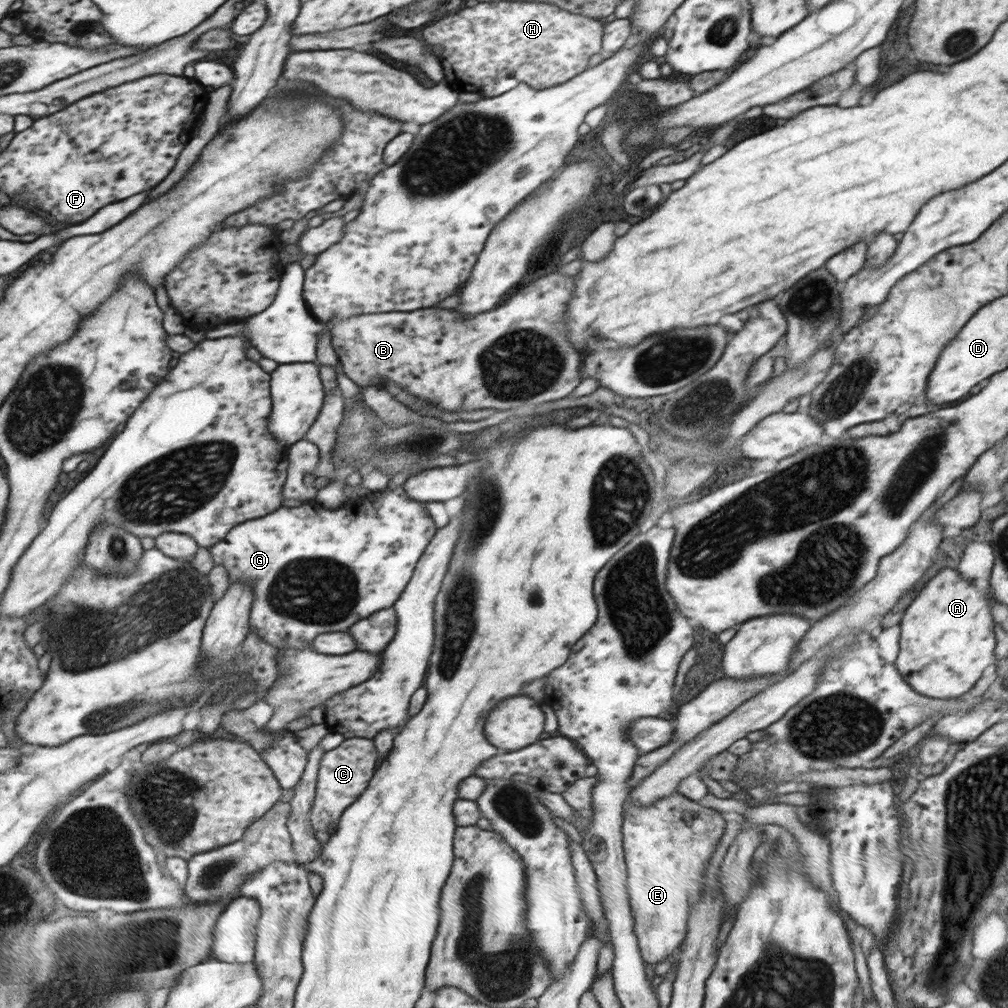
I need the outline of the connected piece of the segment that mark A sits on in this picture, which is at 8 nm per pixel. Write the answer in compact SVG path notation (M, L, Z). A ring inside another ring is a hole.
M946 568L946 570L942 570L942 572L938 572L938 574L936 574L932 579L930 579L930 581L928 581L928 583L920 591L918 596L916 596L916 600L914 600L914 602L912 602L912 600L910 600L910 606L905 606L905 608L908 608L908 610L906 610L906 612L904 612L904 615L902 616L902 620L899 623L899 627L901 628L901 635L899 638L899 653L898 653L898 656L897 656L897 659L896 659L896 662L894 665L899 670L901 677L908 684L910 684L910 686L916 692L918 692L918 694L922 694L923 696L926 696L926 697L930 696L930 698L935 698L935 699L951 699L951 698L958 698L958 696L962 696L962 694L966 694L966 692L968 692L968 690L972 690L972 688L974 688L974 684L976 684L976 682L978 682L978 678L980 678L980 676L982 676L982 672L984 672L984 670L986 670L986 668L988 668L988 666L990 666L990 664L992 664L992 660L994 660L994 656L992 656L992 654L994 654L994 646L996 646L996 639L997 639L997 638L994 638L994 630L997 630L997 626L999 626L999 625L997 624L996 628L994 628L995 624L994 624L994 620L992 619L992 615L991 615L991 611L992 611L991 603L992 602L990 600L990 595L984 593L983 590L980 590L977 586L975 586L975 584L973 584L973 582L971 582L971 580L966 580L965 578L962 578L961 574L956 569Z

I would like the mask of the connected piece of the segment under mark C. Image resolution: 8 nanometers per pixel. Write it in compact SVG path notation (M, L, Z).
M348 738L334 748L323 754L320 768L317 774L317 785L315 788L315 800L311 807L310 822L314 831L336 830L340 816L344 810L354 803L366 790L370 779L374 776L376 762L378 762L378 751L373 739Z

